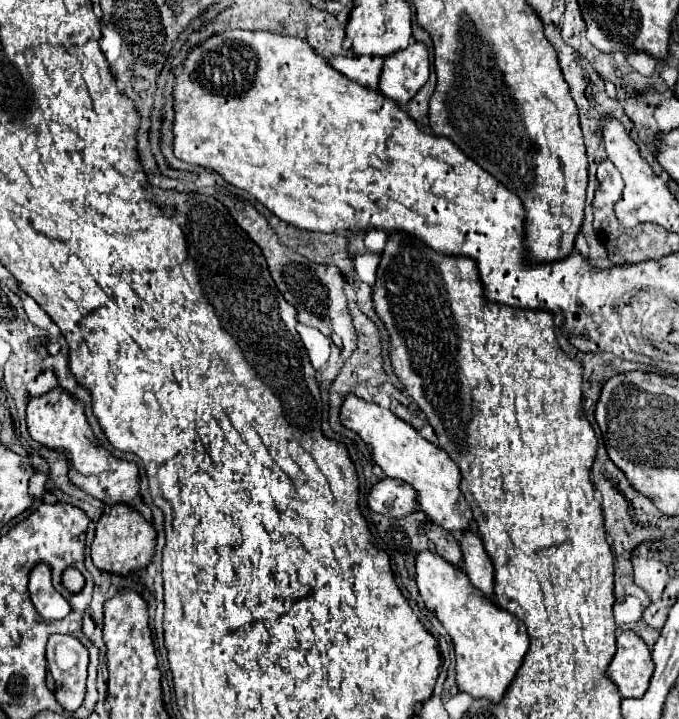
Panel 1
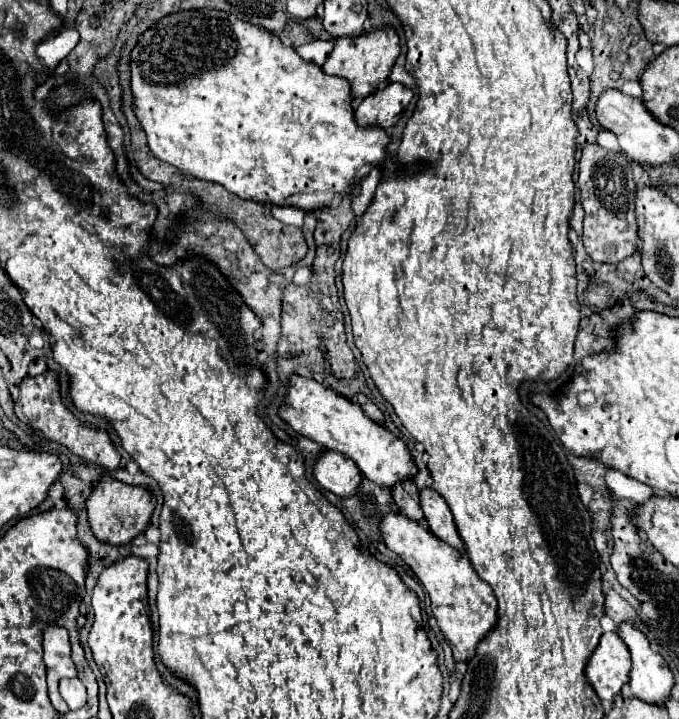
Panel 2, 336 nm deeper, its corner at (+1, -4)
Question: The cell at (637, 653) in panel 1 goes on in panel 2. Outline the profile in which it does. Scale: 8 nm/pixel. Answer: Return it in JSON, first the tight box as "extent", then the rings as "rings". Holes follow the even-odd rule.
{"extent":[586,632,630,700],"rings":[[[604,632],[594,656],[586,666],[586,676],[600,700],[612,700],[630,680],[630,650],[616,632]]]}

